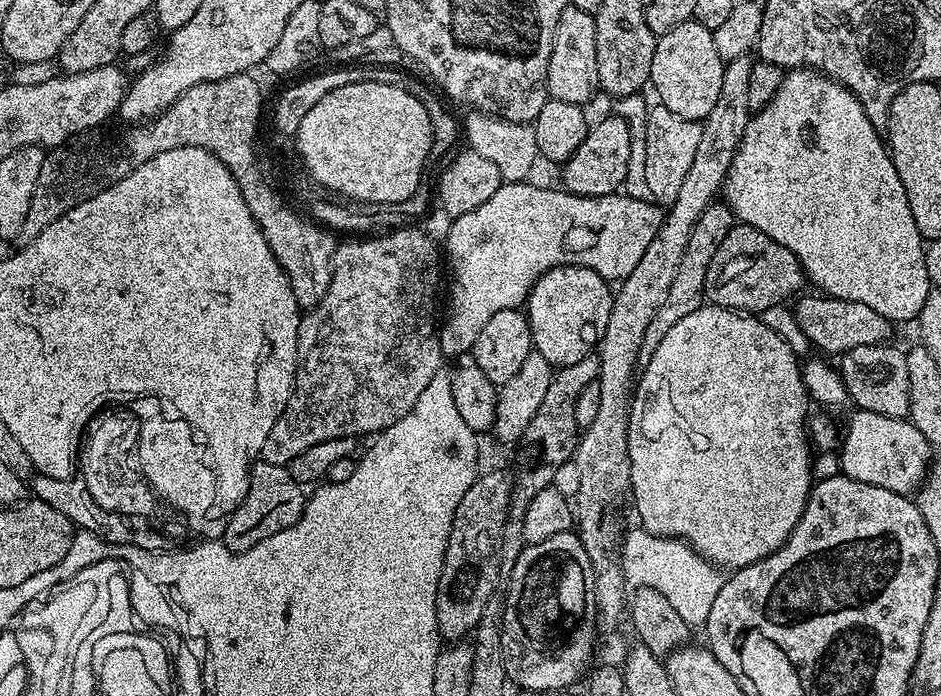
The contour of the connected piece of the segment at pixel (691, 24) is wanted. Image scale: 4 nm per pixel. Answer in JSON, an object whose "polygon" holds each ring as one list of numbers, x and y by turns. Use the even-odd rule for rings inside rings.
{"polygon":[[691,19,674,26,674,30,657,39,650,84,656,87,655,99,664,104,670,114,678,114,678,118,702,122,718,103,726,62,718,54,712,34,713,29]]}

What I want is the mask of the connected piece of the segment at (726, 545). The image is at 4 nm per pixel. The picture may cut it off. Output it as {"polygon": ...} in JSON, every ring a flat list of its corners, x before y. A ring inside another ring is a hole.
{"polygon":[[702,306,686,314,686,318,678,318,678,322,670,326,666,338,658,342,658,350,652,352,650,362,643,365,628,409,628,457,632,479,630,500,632,496,636,503,636,512,640,515,639,527,655,536,671,536,674,540,685,541,703,560,724,570,745,568,781,548,798,524,814,483,812,460,808,457,810,443,806,435,810,397,804,388,802,364,799,359,796,361,791,346,770,325,760,320,763,319,752,314,711,306]]}

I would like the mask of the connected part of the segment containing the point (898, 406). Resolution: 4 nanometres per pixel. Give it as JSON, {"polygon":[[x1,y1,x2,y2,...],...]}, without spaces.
{"polygon":[[885,342,882,344,875,344,874,346,854,346,854,350,843,353,839,357,838,371,840,374,840,381,844,384,844,388,848,391,848,400,851,403,856,403,855,407,862,412,870,412,873,416,883,416,886,420,898,420,908,415,908,395,910,394,910,374,906,374,906,355,903,351,899,352,896,348,891,348,891,343]]}

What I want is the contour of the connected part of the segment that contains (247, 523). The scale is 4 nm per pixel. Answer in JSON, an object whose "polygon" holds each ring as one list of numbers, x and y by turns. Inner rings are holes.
{"polygon":[[257,459,252,465,250,482,246,490,246,498,227,517,222,542,232,552,245,552,258,542,278,534,278,530,286,530,298,522,304,512,306,492,302,485,288,473,287,467,282,464,271,464,262,459]]}

